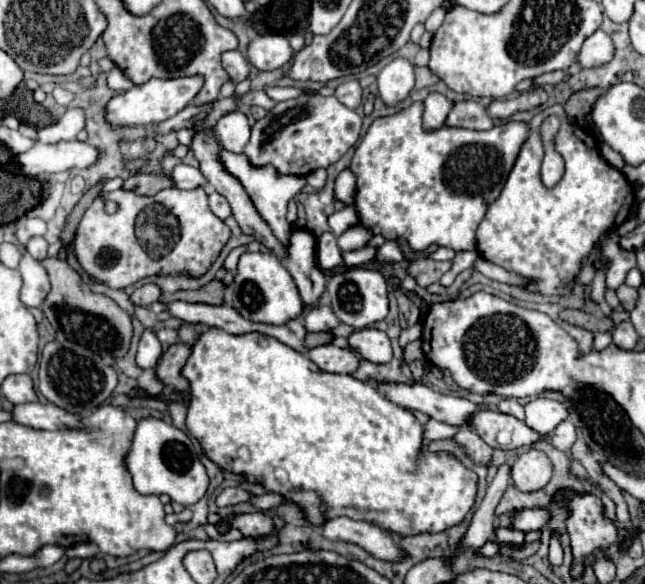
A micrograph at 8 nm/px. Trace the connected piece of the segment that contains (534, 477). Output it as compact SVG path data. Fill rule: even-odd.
M539 450L523 452L511 464L511 480L517 490L521 492L535 492L541 490L551 480L551 462Z

